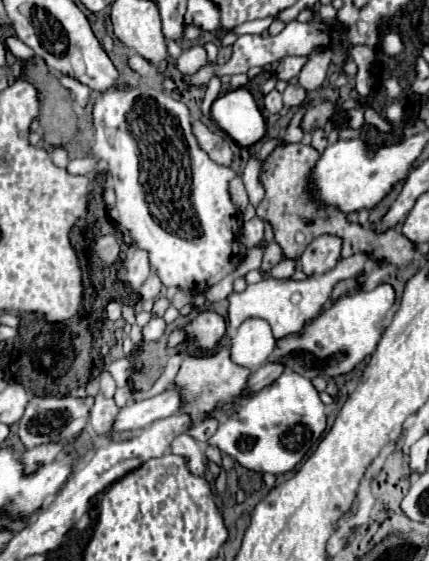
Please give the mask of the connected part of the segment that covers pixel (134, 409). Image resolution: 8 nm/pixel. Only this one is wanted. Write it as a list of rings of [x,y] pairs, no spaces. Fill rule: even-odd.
[[[172,386],[172,390],[164,390],[154,398],[146,398],[142,402],[128,402],[116,416],[114,432],[120,434],[124,430],[142,430],[148,428],[152,422],[178,414],[182,408],[180,390]]]

